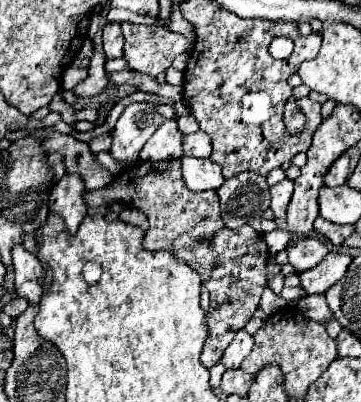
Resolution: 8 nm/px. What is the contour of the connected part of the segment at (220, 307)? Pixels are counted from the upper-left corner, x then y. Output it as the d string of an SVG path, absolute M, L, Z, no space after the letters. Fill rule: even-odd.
M139 161L129 165L129 171L117 175L117 179L105 189L85 193L89 207L109 205L123 201L133 209L143 209L149 217L149 229L145 233L145 249L175 249L177 257L193 267L211 295L211 307L207 315L209 335L203 347L201 363L211 369L223 357L223 351L233 341L235 333L245 327L259 307L263 289L267 287L267 259L269 249L263 235L243 225L235 231L227 229L219 213L219 195L215 191L193 193L185 187L181 161L149 163Z

